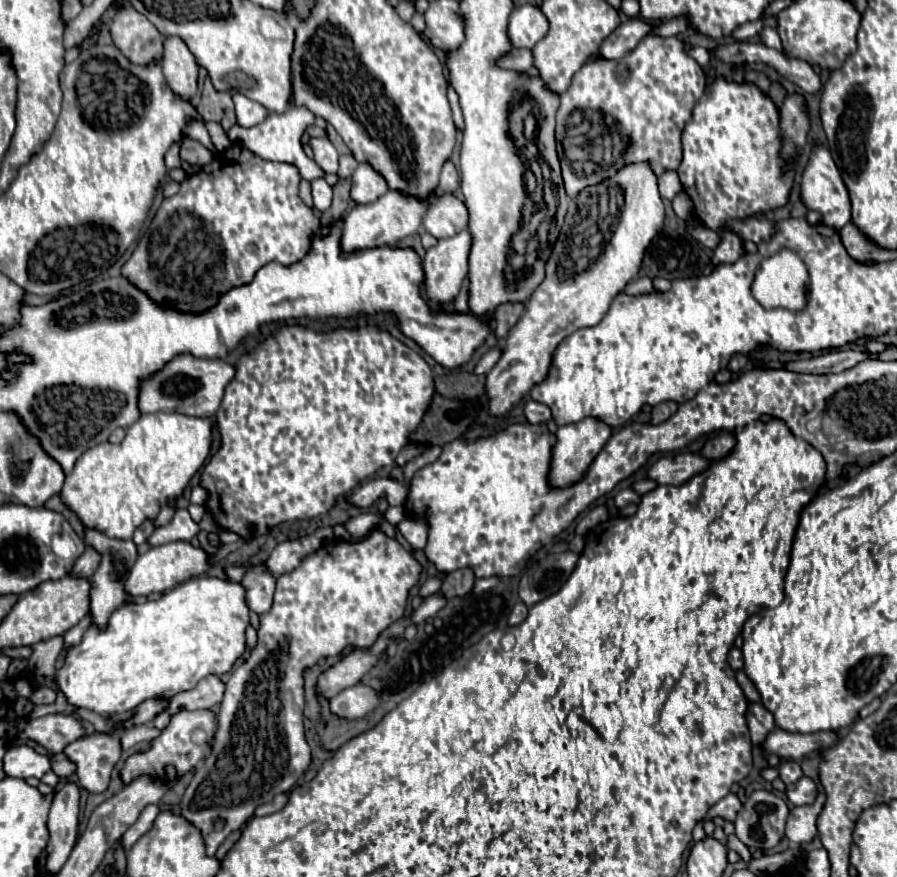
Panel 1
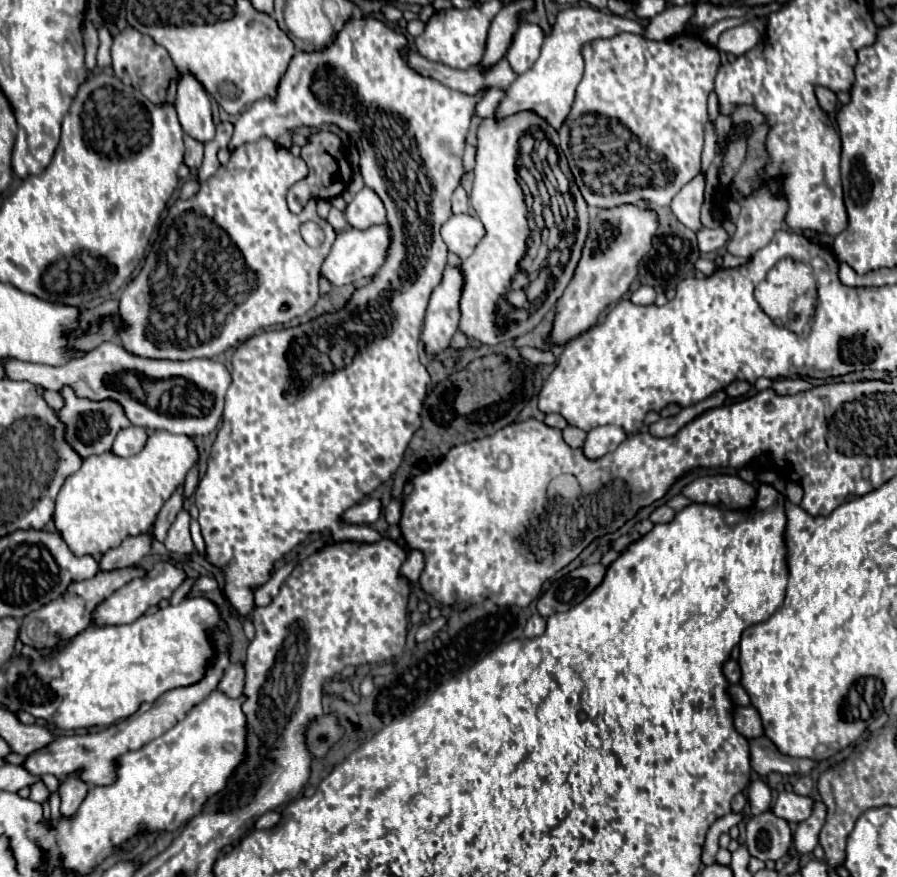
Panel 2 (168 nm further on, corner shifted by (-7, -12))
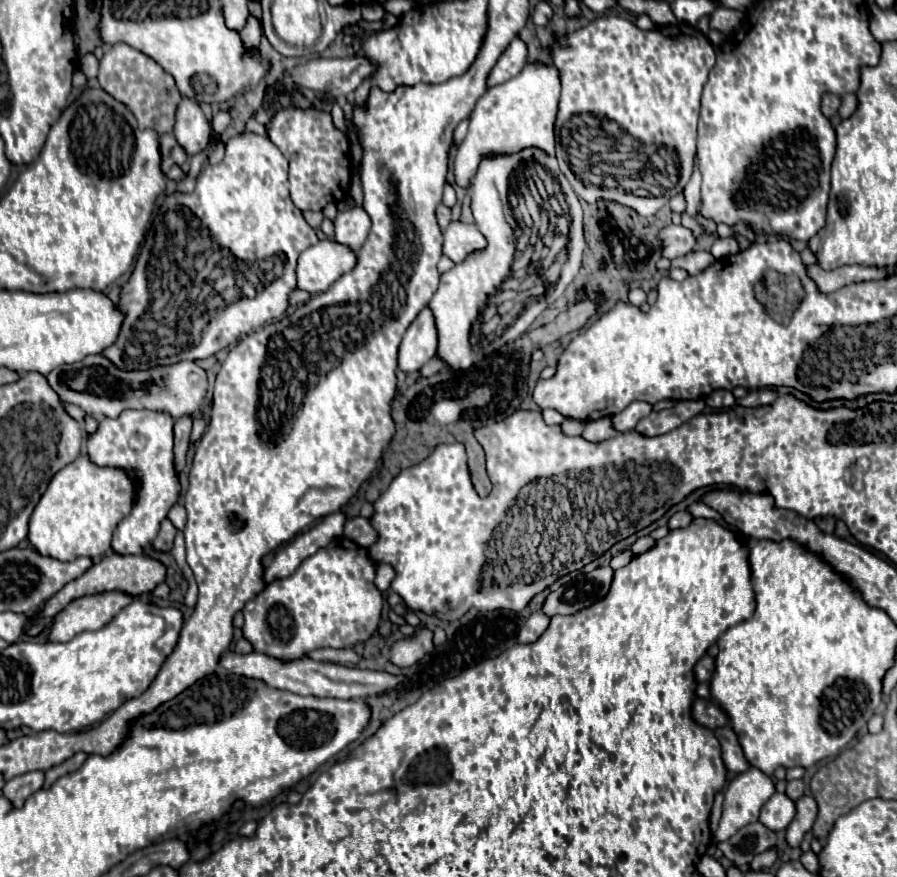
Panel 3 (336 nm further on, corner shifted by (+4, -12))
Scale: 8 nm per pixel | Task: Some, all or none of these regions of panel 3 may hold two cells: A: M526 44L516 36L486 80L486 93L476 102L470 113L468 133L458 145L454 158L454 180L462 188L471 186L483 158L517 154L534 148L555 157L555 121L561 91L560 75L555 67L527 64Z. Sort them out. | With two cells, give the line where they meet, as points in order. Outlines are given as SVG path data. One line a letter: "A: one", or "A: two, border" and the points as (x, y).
A: two, border (526, 63), (510, 79), (487, 88)

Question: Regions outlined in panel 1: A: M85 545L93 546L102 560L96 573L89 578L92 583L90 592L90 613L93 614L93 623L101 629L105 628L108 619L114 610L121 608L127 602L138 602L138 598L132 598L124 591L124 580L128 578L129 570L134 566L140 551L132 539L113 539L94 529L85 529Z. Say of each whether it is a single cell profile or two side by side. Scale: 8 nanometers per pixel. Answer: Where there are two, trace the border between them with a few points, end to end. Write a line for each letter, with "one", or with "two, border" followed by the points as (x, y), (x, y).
A: one

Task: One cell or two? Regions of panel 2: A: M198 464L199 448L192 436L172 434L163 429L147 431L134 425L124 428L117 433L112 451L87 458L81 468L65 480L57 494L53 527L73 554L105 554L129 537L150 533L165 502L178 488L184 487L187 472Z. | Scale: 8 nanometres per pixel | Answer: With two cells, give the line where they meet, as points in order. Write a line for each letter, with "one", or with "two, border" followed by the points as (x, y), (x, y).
A: two, border (148, 431), (143, 447), (136, 453), (127, 457), (121, 457), (111, 451)

